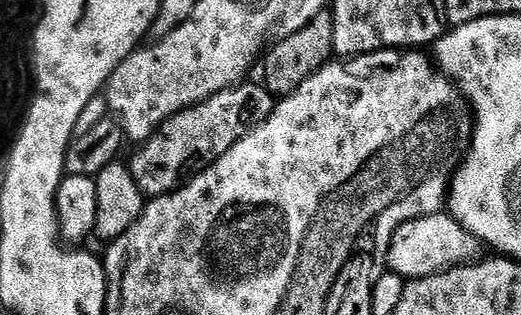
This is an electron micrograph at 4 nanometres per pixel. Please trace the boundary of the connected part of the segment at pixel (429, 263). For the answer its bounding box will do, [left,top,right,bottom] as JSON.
[385,211,481,281]

